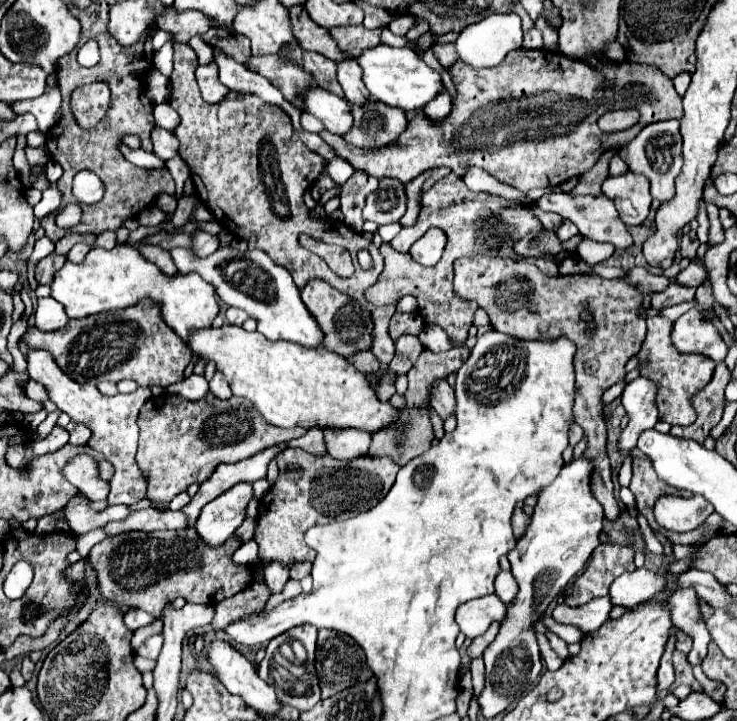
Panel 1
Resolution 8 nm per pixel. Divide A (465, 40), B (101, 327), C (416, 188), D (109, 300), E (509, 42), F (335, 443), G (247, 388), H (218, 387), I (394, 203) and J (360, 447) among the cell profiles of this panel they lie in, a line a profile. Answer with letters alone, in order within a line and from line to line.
A E
B
C
D
F J
G
H
I

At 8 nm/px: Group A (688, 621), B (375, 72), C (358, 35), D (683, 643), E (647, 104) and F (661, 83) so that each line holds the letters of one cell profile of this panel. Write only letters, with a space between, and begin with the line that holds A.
A
B
C
D
E F

